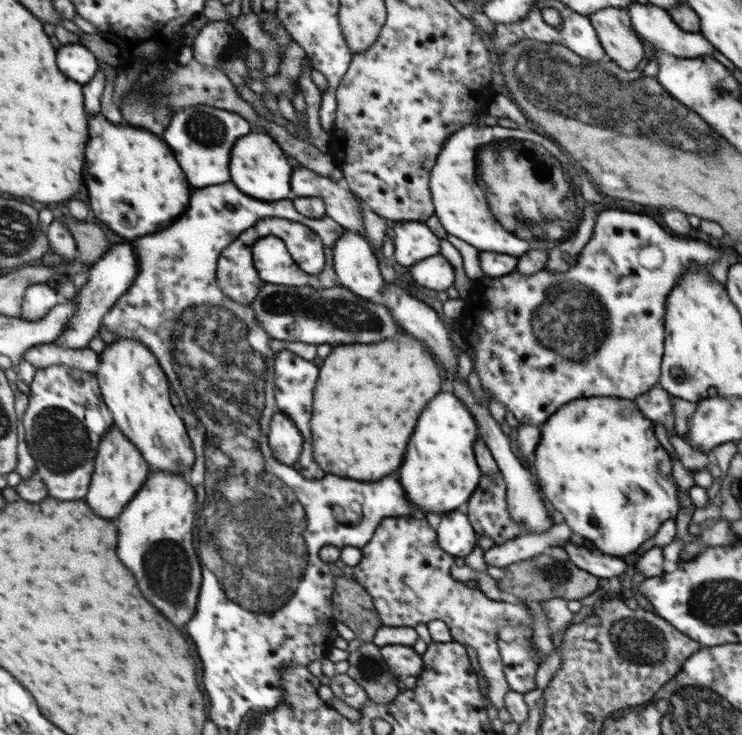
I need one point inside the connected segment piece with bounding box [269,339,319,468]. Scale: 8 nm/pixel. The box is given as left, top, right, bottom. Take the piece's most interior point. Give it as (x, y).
(294, 377)

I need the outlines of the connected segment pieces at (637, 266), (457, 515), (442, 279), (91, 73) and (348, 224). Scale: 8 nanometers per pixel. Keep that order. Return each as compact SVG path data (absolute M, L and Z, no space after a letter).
M606 210L597 215L597 221L593 228L590 240L585 248L576 256L576 264L568 268L566 272L548 272L542 269L540 272L522 276L515 270L504 276L482 276L474 282L470 294L467 296L466 308L459 319L461 320L458 335L458 345L463 347L467 344L473 348L473 369L480 378L481 386L491 392L490 398L504 404L506 411L514 414L520 424L540 425L550 415L554 414L563 404L576 399L588 398L588 396L616 397L626 400L634 400L636 397L648 392L649 389L658 385L662 374L662 359L664 358L664 318L666 318L666 300L672 288L678 284L678 280L690 272L690 270L702 270L709 268L722 256L722 248L714 248L702 240L690 240L688 236L676 236L662 224L654 222L654 218L644 214L632 214L622 210Z
M458 511L440 515L440 524L436 528L438 545L454 558L466 558L477 546L468 517Z
M440 253L418 261L409 271L414 282L437 292L448 290L455 282L454 268Z
M78 44L60 46L60 68L64 68L68 78L82 85L90 83L99 73L96 56Z
M293 168L290 178L292 195L297 197L318 197L324 201L325 214L347 230L366 237L362 210L364 204L358 203L354 193L343 182L336 182L309 170Z

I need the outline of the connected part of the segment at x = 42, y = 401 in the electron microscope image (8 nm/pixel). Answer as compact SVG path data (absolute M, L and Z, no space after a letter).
M56 363L37 369L34 379L32 383L30 383L29 403L24 413L25 441L36 463L36 476L47 485L48 492L52 492L52 498L58 498L58 500L78 500L78 498L82 498L82 496L88 492L88 486L90 486L92 473L94 472L95 458L100 446L100 439L102 439L102 436L106 435L115 424L114 417L110 414L110 409L106 408L106 404L104 404L102 388L98 388L96 377L94 373Z

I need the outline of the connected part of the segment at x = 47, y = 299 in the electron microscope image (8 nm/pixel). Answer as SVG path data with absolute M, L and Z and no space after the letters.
M51 282L27 286L19 319L40 320L58 304L58 293Z

